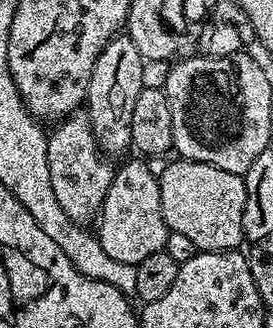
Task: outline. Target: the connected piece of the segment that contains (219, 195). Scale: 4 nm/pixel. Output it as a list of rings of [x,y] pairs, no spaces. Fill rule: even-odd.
[[[180,158],[174,159],[174,164],[169,164],[165,169],[160,169],[159,179],[161,185],[159,186],[159,198],[163,206],[163,218],[165,224],[169,227],[170,232],[178,232],[187,238],[191,238],[191,242],[195,242],[195,246],[202,252],[228,252],[230,250],[237,250],[242,247],[245,240],[245,231],[243,230],[243,206],[247,202],[247,190],[245,189],[245,177],[236,176],[227,170],[219,170],[219,166],[211,166],[203,162],[195,162],[194,160],[183,160]]]

